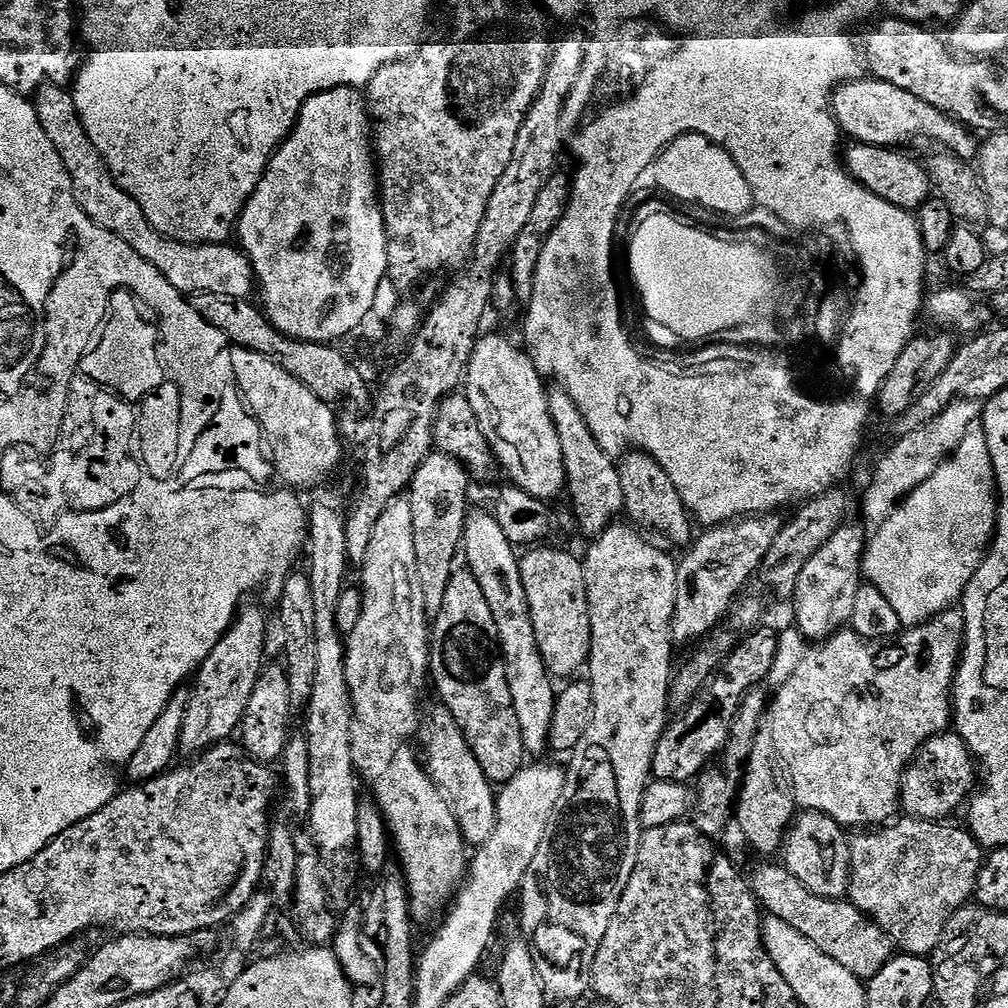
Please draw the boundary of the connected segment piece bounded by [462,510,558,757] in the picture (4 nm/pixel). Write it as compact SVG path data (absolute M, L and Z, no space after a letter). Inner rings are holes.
M469 511L468 519L464 522L462 556L463 559L464 556L468 559L467 571L472 572L478 586L482 586L482 595L486 597L486 602L490 606L490 614L494 614L494 626L498 626L500 652L504 655L510 698L514 698L514 710L518 714L518 726L522 730L524 751L532 757L549 751L548 735L550 734L550 722L554 718L554 706L558 692L555 687L552 689L553 677L549 675L548 668L540 654L540 648L536 644L535 628L531 624L531 610L527 604L526 592L523 590L520 561L516 552L517 549L508 541L506 534L502 534L502 526L498 526L495 515L491 511Z

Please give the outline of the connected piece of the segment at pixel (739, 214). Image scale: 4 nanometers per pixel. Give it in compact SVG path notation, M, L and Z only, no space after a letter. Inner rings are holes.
M685 130L677 133L657 148L650 159L650 164L643 171L642 195L647 204L664 204L668 208L676 208L678 214L670 216L673 223L678 223L686 230L699 232L700 236L708 236L719 243L739 243L741 246L752 246L762 253L766 238L774 234L790 234L790 226L778 213L764 204L759 196L751 189L747 175L740 169L739 163L728 151L726 146L718 146L713 137L705 132Z

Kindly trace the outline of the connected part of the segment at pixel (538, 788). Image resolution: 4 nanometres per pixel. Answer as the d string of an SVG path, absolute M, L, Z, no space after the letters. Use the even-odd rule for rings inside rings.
M525 766L520 773L499 789L496 796L496 827L491 829L487 842L475 849L470 860L470 871L455 897L456 905L444 922L440 936L433 938L428 949L419 957L418 966L424 969L424 976L440 980L440 992L448 988L444 980L460 980L464 972L477 971L480 959L492 940L500 910L508 899L521 891L529 875L534 854L546 838L546 826L552 821L556 804L564 789L566 772L561 768L531 768Z

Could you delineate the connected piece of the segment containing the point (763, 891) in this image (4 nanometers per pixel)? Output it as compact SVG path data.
M760 862L750 875L752 892L763 911L770 916L782 918L789 926L794 926L798 934L810 938L818 950L822 950L834 962L846 966L850 974L867 982L888 965L894 955L892 940L873 920L863 916L847 899L827 900L810 890L794 874L790 874L783 863Z

